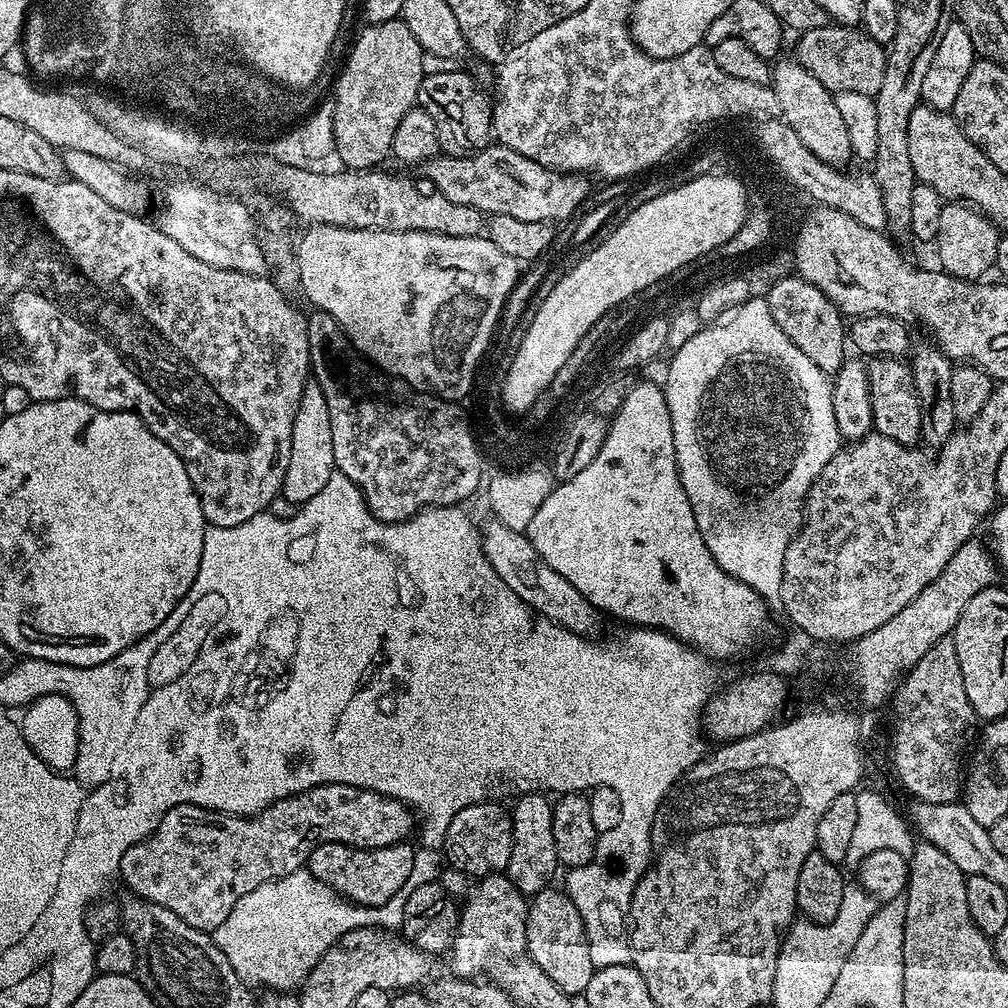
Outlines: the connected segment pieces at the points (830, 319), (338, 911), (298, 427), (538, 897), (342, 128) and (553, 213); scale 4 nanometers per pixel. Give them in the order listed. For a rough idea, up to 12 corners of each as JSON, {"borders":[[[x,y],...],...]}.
{"borders":[[[783,277],[768,315],[829,374],[841,371],[846,320],[815,288]],[[417,847],[382,906],[353,904],[307,870],[238,898],[214,939],[245,984],[292,990],[359,928],[403,929],[437,883]],[[322,386],[302,390],[280,491],[302,506],[330,482],[334,434]],[[549,886],[528,900],[527,959],[570,998],[598,965],[578,906]],[[399,18],[357,34],[334,81],[334,156],[389,159],[426,53]],[[493,142],[422,165],[450,202],[518,222],[568,220],[588,196]]]}

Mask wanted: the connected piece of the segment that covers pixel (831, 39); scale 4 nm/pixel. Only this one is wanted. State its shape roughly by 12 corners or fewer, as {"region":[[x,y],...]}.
{"region":[[835,22],[799,33],[794,58],[830,93],[875,97],[885,45]]}

